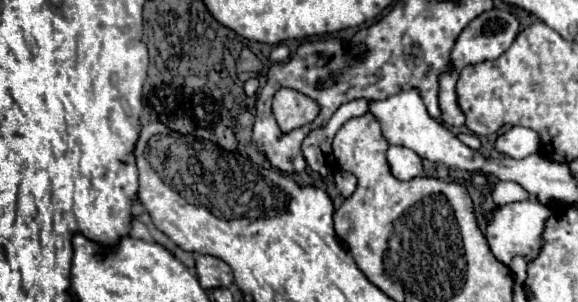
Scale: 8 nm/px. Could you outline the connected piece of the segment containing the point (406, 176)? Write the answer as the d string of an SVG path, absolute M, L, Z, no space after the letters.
M390 146L388 164L392 174L400 180L412 180L422 174L422 158L404 146Z

